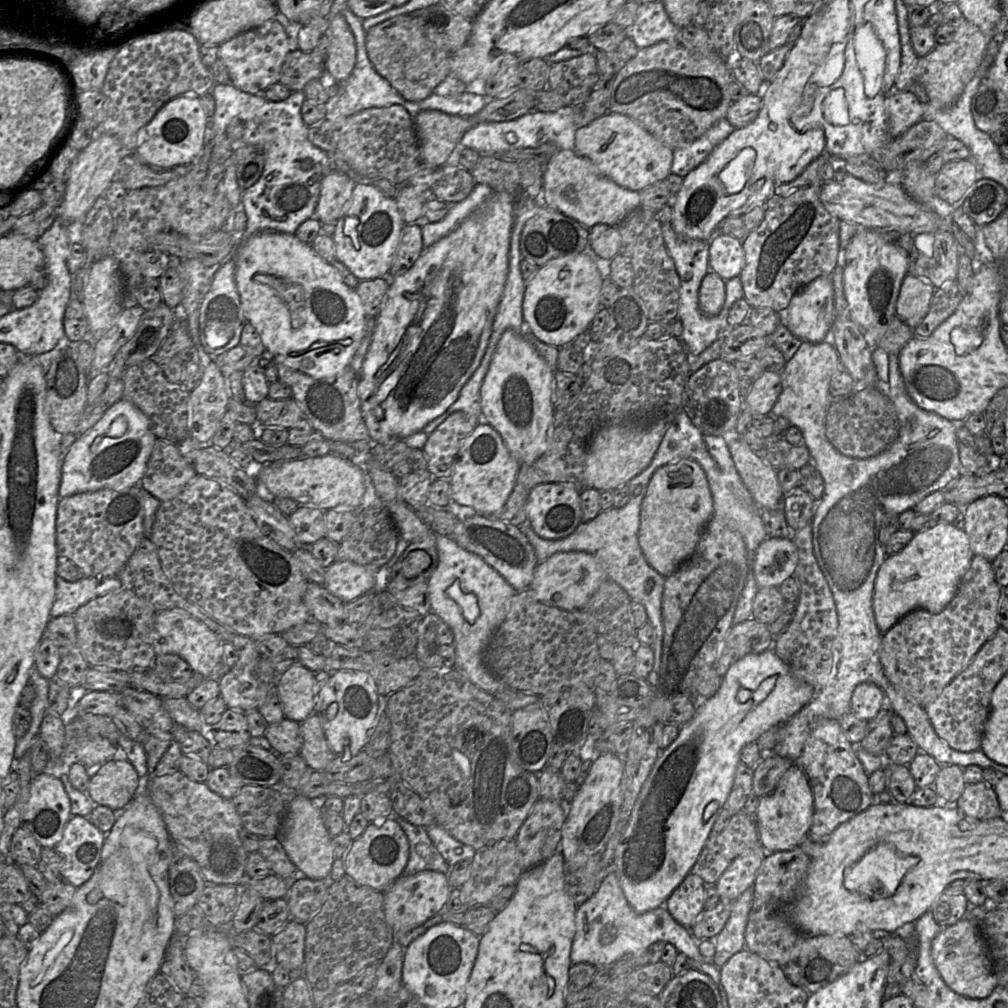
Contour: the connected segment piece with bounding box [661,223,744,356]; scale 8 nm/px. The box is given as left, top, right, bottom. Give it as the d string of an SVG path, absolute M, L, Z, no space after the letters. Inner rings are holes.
M671 223L661 226L662 236L666 249L672 258L680 278L680 305L678 317L683 325L681 342L689 356L697 356L704 352L730 327L727 319L733 304L744 297L744 290L740 276L725 280L726 298L721 312L716 316L707 316L699 305L699 289L703 278L709 272L709 246L710 241L692 239L676 233Z

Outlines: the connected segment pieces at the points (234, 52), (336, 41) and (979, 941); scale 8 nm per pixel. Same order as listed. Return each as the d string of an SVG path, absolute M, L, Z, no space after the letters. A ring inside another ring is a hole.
M276 19L246 30L218 46L218 58L228 69L230 83L250 94L262 94L269 86L279 83L282 65L289 52L289 38Z
M342 14L334 15L327 31L329 47L325 59L325 73L337 83L346 80L356 63L356 44L351 29Z
M966 917L944 927L933 939L932 959L945 983L959 995L972 999L988 997L998 985L994 961L979 923Z

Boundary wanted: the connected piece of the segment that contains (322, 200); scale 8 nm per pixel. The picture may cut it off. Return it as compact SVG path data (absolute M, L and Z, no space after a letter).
M332 170L321 181L314 216L321 224L336 223L351 198L355 182L342 172Z

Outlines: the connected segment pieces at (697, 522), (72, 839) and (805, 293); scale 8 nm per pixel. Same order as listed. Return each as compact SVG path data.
M681 459L657 469L640 511L638 541L648 564L665 578L672 575L692 555L712 516L712 495L705 472L697 462Z
M72 815L61 840L55 846L55 850L62 856L61 878L76 888L84 884L100 861L104 840L108 834L99 830L87 817Z
M821 276L802 287L792 298L781 322L798 338L811 343L828 340L836 318L830 276Z

